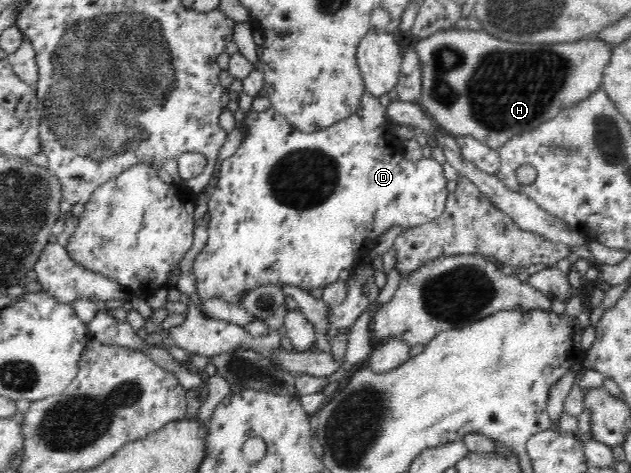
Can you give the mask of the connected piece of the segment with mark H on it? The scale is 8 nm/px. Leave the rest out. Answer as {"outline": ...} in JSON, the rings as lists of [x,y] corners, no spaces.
{"outline":[[[446,29],[411,46],[420,57],[420,106],[443,132],[468,135],[497,149],[513,135],[548,122],[562,109],[584,101],[601,88],[602,70],[610,60],[610,46],[594,36],[570,44],[514,44],[492,38],[485,30]]]}

